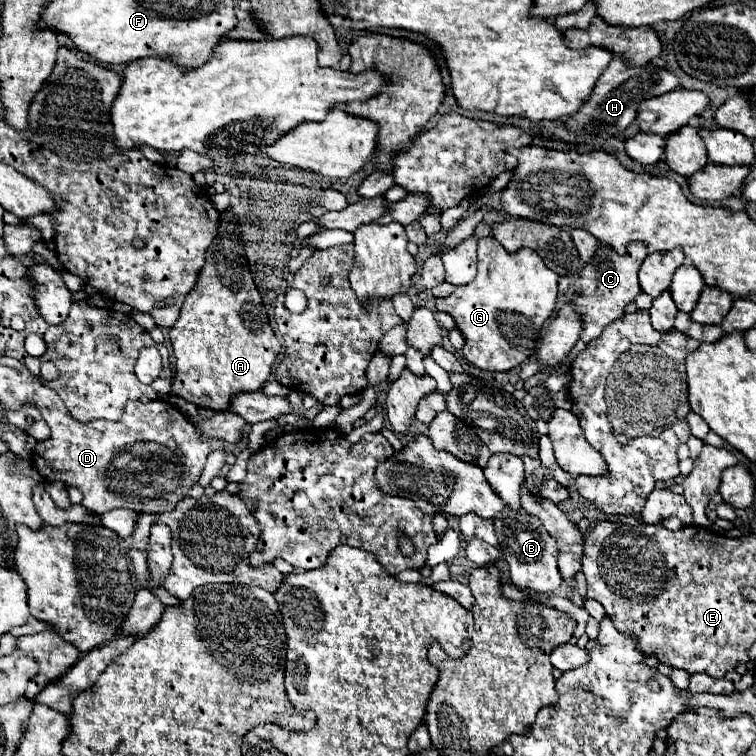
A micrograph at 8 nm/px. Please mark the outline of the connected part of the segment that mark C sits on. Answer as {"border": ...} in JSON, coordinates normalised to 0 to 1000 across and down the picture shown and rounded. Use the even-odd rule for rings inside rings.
{"border":[[[837,320],[829,325],[829,336],[819,339],[808,325],[792,325],[787,331],[787,339],[776,347],[776,352],[766,360],[763,376],[758,378],[755,397],[763,402],[769,423],[771,423],[771,437],[769,437],[769,450],[782,452],[784,447],[792,447],[800,431],[813,426],[816,421],[824,418],[824,410],[832,399],[840,397],[840,392],[848,386],[843,360],[851,344],[856,341],[858,331],[848,320]]]}

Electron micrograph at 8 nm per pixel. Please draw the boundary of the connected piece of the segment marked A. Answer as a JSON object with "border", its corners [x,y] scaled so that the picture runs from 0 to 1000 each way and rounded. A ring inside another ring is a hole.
{"border":[[[306,275],[295,278],[284,317],[274,328],[274,341],[271,341],[274,357],[271,352],[266,354],[258,381],[245,392],[237,423],[224,437],[224,447],[231,468],[231,497],[229,497],[226,519],[234,521],[237,526],[245,526],[247,532],[255,532],[261,537],[271,537],[279,542],[300,542],[306,524],[313,519],[345,516],[348,505],[358,495],[358,484],[364,481],[372,466],[372,452],[364,447],[356,431],[353,410],[348,407],[345,389],[340,386],[340,378],[335,373],[329,347],[324,339],[324,320],[319,310],[321,310],[321,296],[316,286]]]}

